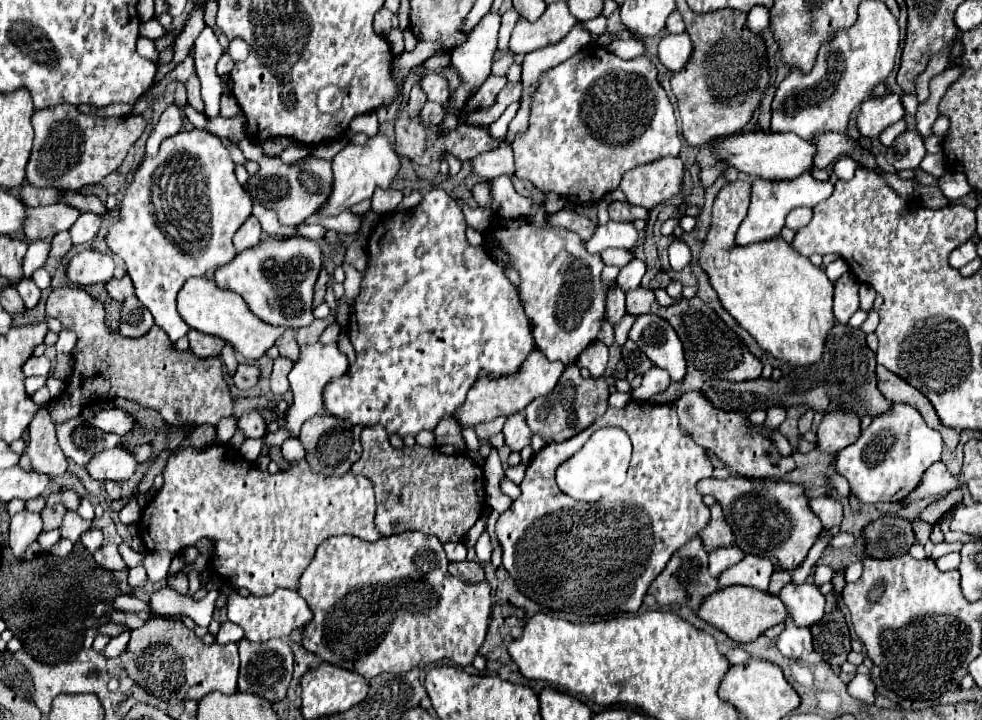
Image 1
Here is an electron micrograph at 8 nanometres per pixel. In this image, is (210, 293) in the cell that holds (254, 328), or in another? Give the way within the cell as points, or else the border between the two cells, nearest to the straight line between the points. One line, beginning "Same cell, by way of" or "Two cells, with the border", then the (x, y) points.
Same cell, by way of (229, 306)

